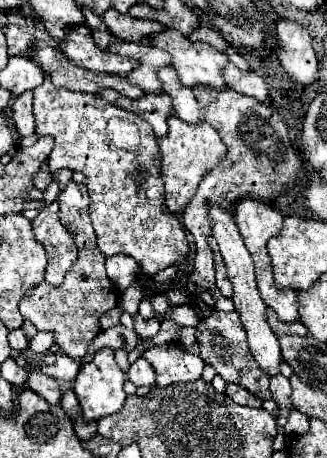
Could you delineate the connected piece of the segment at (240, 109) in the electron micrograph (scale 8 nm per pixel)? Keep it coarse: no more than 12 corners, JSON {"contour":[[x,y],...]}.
{"contour":[[193,88],[227,146],[183,212],[191,292],[215,284],[209,204],[279,198],[303,160],[269,106]]}

